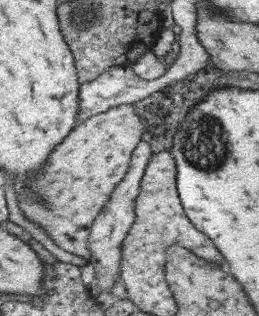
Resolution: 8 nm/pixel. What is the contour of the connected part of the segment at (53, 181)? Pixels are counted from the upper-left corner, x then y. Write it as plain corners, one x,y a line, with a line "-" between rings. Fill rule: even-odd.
137,103
122,104
91,116
88,120
79,123
74,130
66,137
60,146
56,148
56,154
48,158
48,166
40,172
38,178
34,177
29,182
29,190
39,194
42,201
37,201
32,194
28,194
26,189
17,190
20,196
17,196
19,208
22,208
23,214
31,222
41,226
47,233
47,236
64,251
76,254
90,262
92,260
92,250
90,250
91,228
95,224
96,217
102,212
102,208
110,201
110,196
115,193
120,182
124,180
129,171
132,157
136,149
139,148
139,142
144,140
146,132
146,118
139,114

